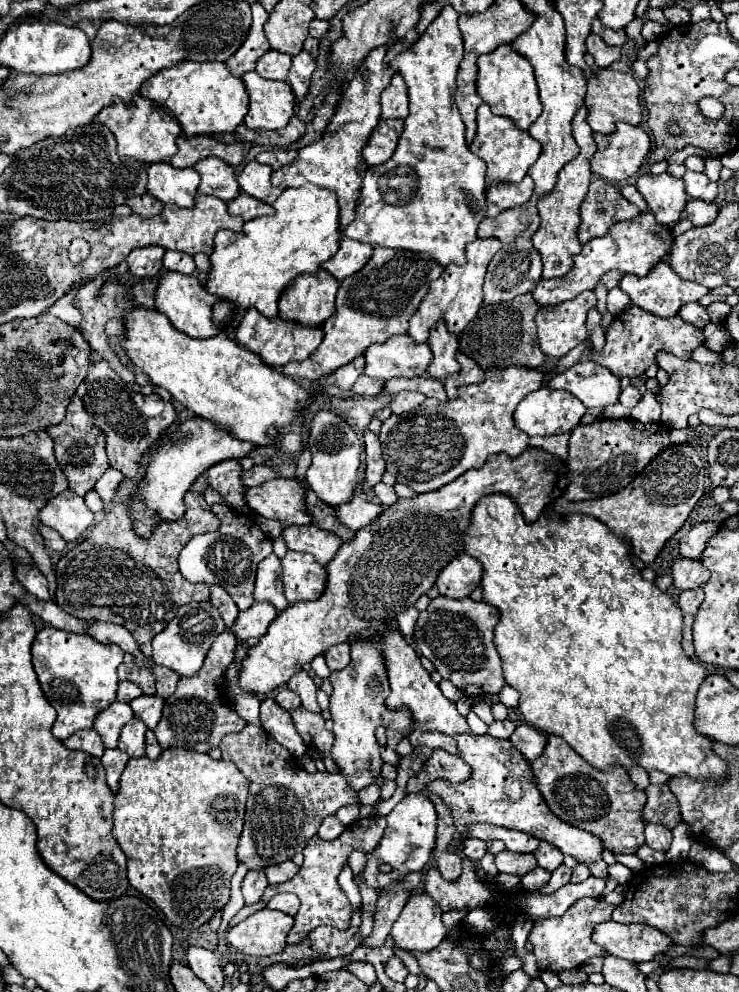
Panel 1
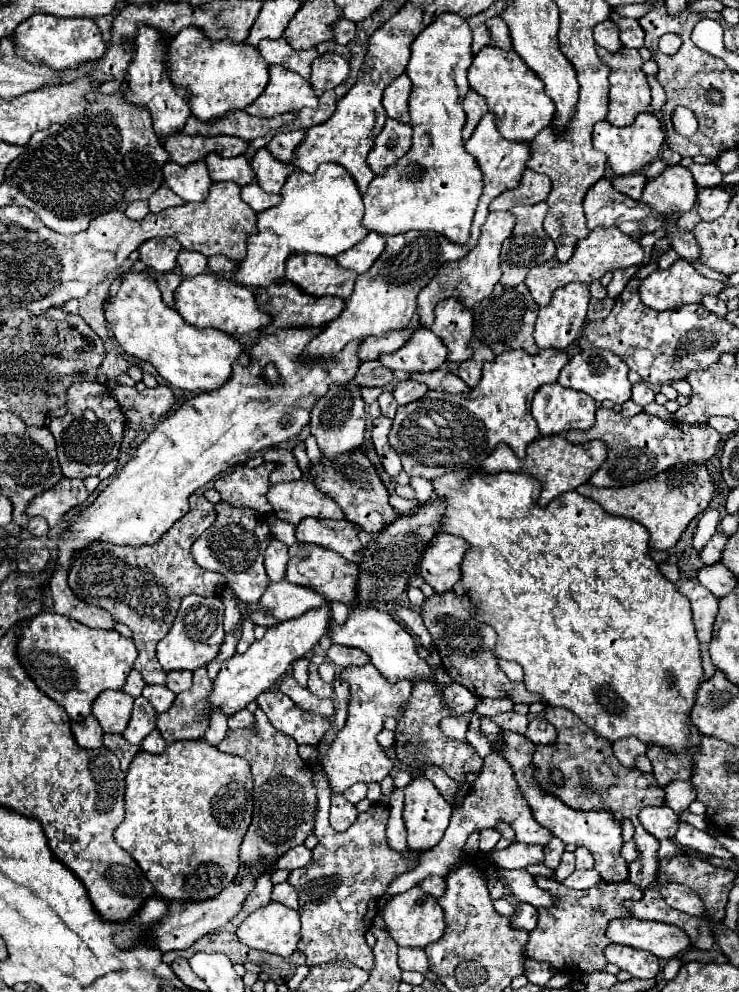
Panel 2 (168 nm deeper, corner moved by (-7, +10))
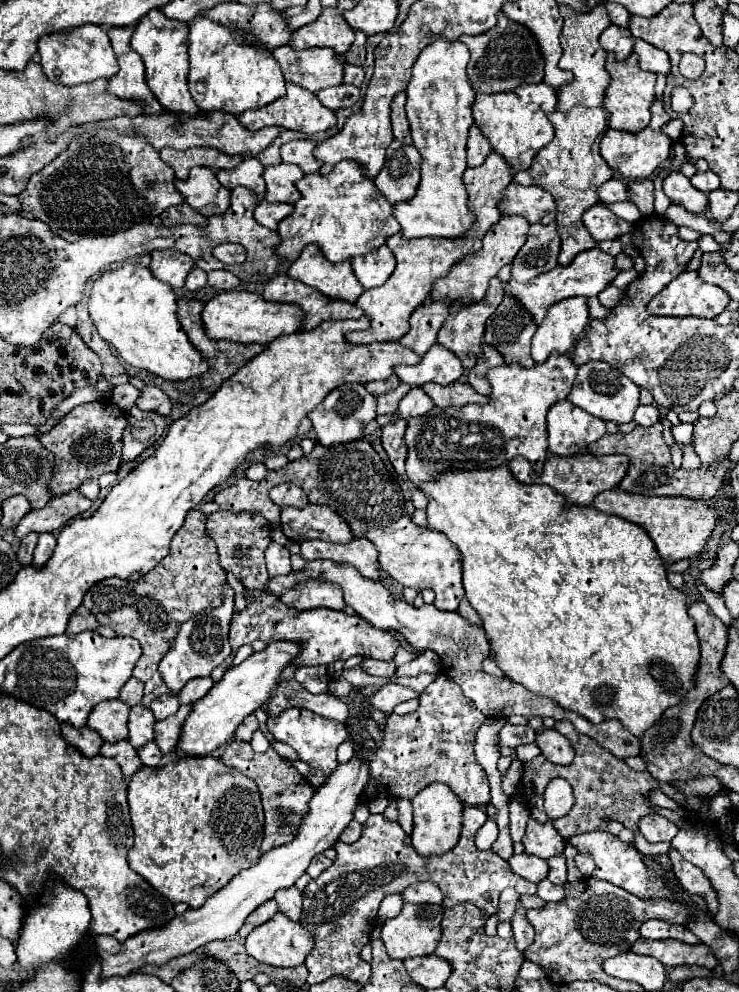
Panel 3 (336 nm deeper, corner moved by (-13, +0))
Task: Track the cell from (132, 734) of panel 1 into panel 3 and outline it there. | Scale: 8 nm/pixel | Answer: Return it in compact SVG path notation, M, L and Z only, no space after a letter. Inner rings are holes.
M135 705L129 713L129 743L135 749L139 749L141 745L153 741L155 737L153 727L155 727L155 717L151 709L143 705Z

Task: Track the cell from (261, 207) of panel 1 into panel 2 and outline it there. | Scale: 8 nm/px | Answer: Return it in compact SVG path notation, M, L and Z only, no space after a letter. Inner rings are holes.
M249 183L245 187L241 187L241 199L255 211L265 211L275 207L281 201L281 195L271 195L271 193L263 193L261 187L257 183Z

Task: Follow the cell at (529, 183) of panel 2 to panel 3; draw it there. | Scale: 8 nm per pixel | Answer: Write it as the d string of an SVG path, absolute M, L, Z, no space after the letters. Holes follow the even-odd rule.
M511 183L509 189L505 189L505 201L501 203L503 215L521 215L529 223L543 223L555 219L557 207L555 199L549 191L543 187L523 187L519 183Z

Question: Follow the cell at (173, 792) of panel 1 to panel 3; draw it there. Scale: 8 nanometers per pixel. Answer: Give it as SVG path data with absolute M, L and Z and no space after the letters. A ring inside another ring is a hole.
M213 755L181 757L163 767L141 767L127 789L135 843L129 851L129 865L147 883L151 883L171 903L201 907L207 897L223 889L241 869L255 865L261 857L263 807L253 779L233 767L227 767Z

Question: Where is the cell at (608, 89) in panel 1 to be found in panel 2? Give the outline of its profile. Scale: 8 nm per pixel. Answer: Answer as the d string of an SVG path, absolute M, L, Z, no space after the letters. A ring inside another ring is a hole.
M623 47L617 53L609 53L603 49L597 49L599 57L603 63L609 65L611 73L609 73L609 113L607 113L607 121L617 125L617 127L627 127L635 121L635 117L643 111L649 111L651 105L651 93L649 93L649 83L647 83L647 75L643 73L643 59L639 55L639 51Z

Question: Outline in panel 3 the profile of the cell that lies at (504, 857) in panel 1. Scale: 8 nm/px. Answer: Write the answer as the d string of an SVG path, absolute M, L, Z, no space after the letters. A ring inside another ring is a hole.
M529 853L513 855L509 859L509 865L511 865L513 873L517 873L519 877L523 877L531 883L539 883L541 879L547 877L547 861L535 857L535 855L529 855Z

